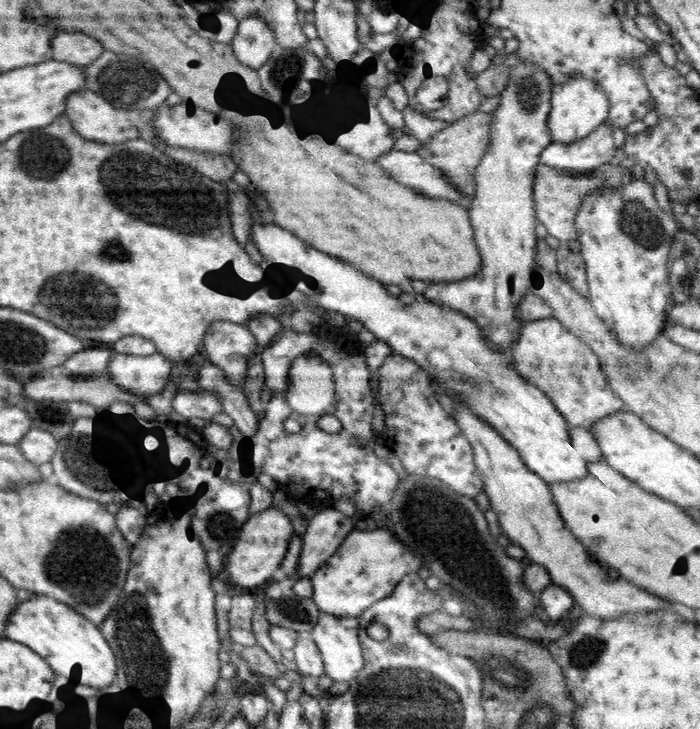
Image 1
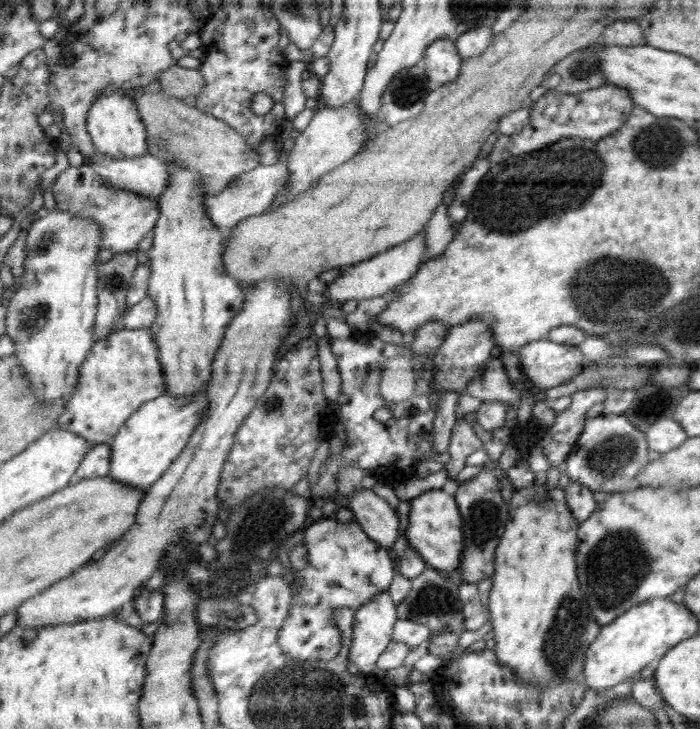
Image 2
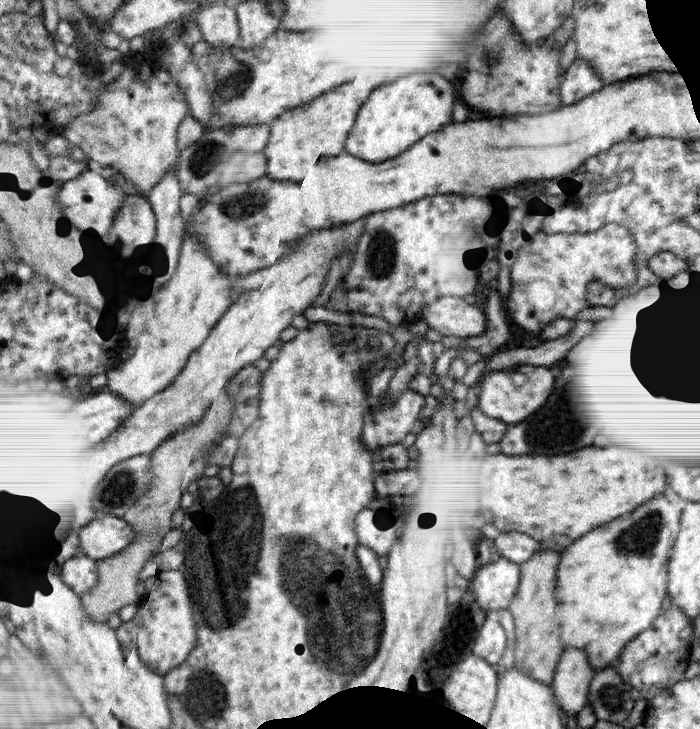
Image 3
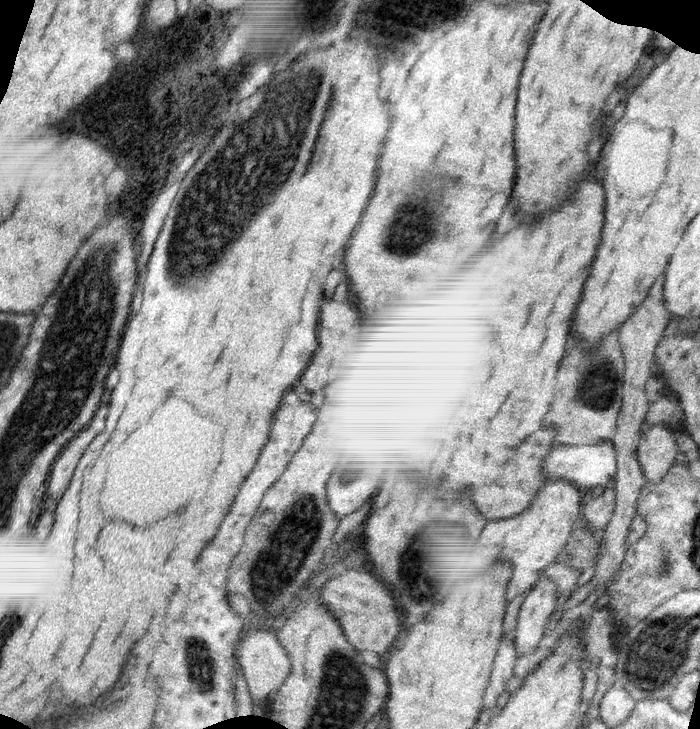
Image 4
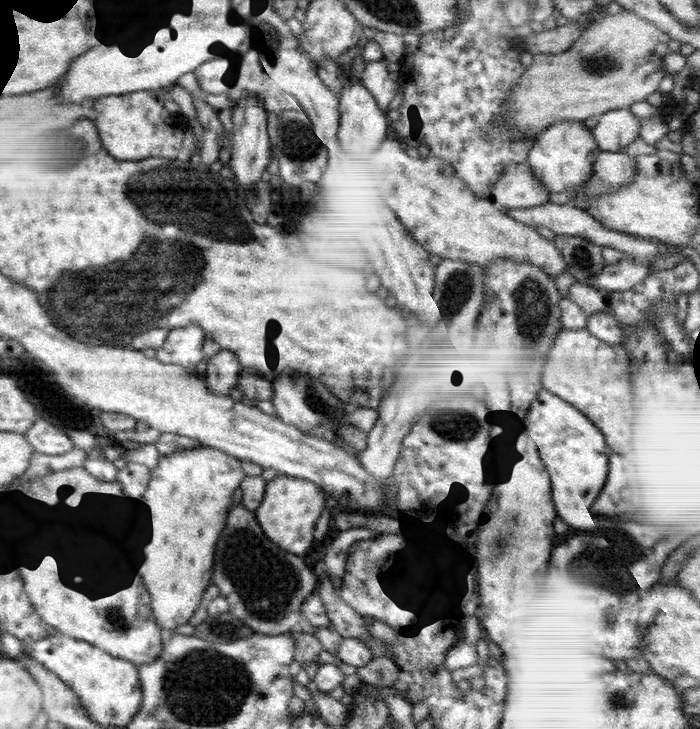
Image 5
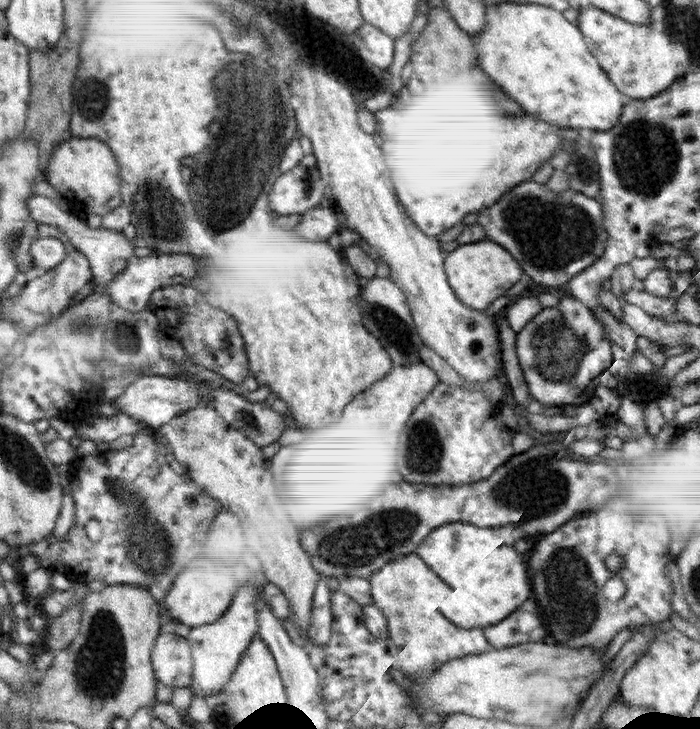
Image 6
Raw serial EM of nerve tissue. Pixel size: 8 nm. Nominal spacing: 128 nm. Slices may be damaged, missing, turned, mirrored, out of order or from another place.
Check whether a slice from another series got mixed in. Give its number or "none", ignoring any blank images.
4

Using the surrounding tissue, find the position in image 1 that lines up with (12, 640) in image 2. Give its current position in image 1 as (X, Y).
(695, 649)

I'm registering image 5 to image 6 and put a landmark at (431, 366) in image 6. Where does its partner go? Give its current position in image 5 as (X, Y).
(379, 445)

